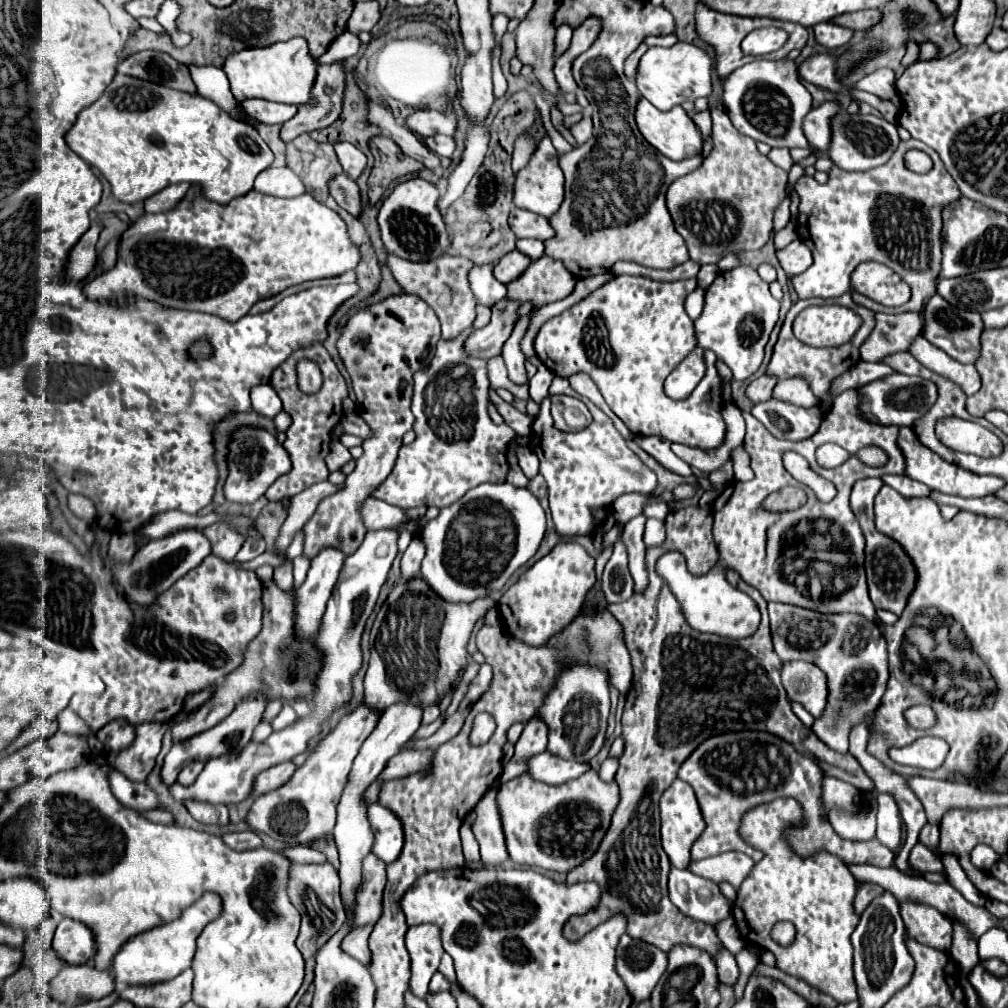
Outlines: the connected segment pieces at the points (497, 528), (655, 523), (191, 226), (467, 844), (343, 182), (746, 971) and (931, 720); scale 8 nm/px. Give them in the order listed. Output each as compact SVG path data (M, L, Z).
M480 484L462 500L454 502L440 510L438 518L428 520L418 536L426 546L426 556L422 560L422 578L432 586L440 598L446 602L474 602L482 596L488 596L508 582L508 578L526 564L538 550L546 532L546 514L538 502L538 498L528 488L516 488L512 484Z
M648 518L646 526L644 526L644 544L650 546L660 546L664 544L666 532L664 532L664 522L656 520L656 518Z
M192 184L186 198L174 210L144 214L132 222L122 234L116 266L92 282L86 282L84 294L86 298L104 304L120 296L134 296L158 302L160 306L206 312L226 322L238 322L258 300L272 298L292 284L340 276L354 270L358 262L360 252L348 238L346 222L310 194L276 198L250 190L244 196L234 198L228 206L220 206L202 196L200 184Z
M464 822L460 828L460 838L462 838L462 848L464 848L464 858L466 860L480 860L478 854L478 842L470 830L470 824Z
M336 176L330 184L332 188L332 196L334 200L352 216L360 216L362 214L362 204L360 204L360 188L358 184L348 178L348 176Z
M750 944L750 946L744 948L740 954L736 954L736 962L738 962L738 966L740 966L740 980L738 980L738 984L734 986L734 990L736 990L736 1000L742 998L744 984L748 982L748 976L750 976L752 970L760 964L758 952L760 952L760 948L758 948L756 944Z
M912 706L904 712L904 716L912 726L934 726L936 724L936 712L930 706Z

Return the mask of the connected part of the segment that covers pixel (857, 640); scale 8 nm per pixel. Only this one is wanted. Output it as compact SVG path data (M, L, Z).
M768 602L772 638L782 662L806 660L826 672L828 697L824 714L815 719L812 732L832 750L848 752L848 732L856 720L876 710L888 682L888 654L880 624L860 614L820 614L816 610Z

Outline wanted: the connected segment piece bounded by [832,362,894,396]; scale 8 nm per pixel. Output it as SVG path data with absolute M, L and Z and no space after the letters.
M858 362L852 370L848 370L844 376L840 376L836 382L834 382L834 388L832 392L838 396L840 392L848 390L848 388L858 388L858 386L864 386L872 380L878 380L878 378L884 378L884 376L890 376L894 374L892 366L888 364L868 364L868 362Z

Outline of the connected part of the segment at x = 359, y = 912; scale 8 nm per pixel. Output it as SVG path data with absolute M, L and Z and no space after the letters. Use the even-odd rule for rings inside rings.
M374 854L366 856L362 866L362 884L356 892L354 926L374 924L380 918L384 886L386 886L386 864L380 862Z

